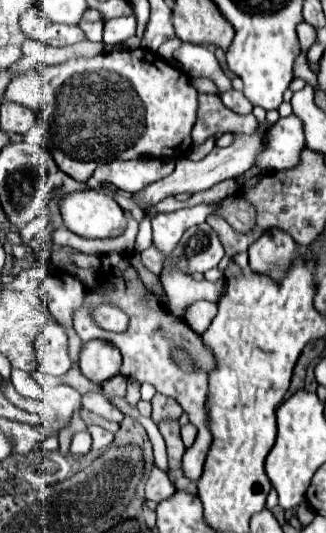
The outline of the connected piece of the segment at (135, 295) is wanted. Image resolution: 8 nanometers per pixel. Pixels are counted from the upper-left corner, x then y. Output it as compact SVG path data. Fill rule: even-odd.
M110 251L110 253L104 253L100 255L100 267L98 267L98 277L100 281L108 283L108 291L106 293L94 293L90 291L86 297L84 297L84 303L80 309L76 309L74 313L74 329L76 333L80 335L82 341L90 341L92 337L98 337L102 341L108 341L112 345L116 345L122 353L122 367L120 367L120 373L124 377L134 377L138 383L150 383L154 385L154 389L162 395L168 395L172 399L176 399L182 409L188 413L190 417L190 423L198 429L198 437L194 441L194 445L190 449L186 449L186 455L182 459L182 467L184 467L184 473L190 481L198 481L200 475L202 475L202 467L204 467L204 459L206 459L206 451L212 443L212 433L208 429L208 373L210 369L216 369L216 359L214 359L214 353L204 345L202 341L202 335L196 333L192 329L192 337L196 337L196 357L198 357L198 367L200 371L198 373L184 373L170 357L170 349L174 345L174 337L190 337L190 325L184 323L182 319L174 317L168 313L168 309L162 307L160 301L156 301L154 295L150 295L146 289L144 289L144 283L140 281L138 277L138 271L136 267L130 263L130 257L124 255L124 253L116 253L116 251ZM102 301L108 301L108 303L114 303L118 305L120 309L124 309L128 315L130 315L130 327L126 333L106 333L104 329L100 329L92 317L90 317L90 309L96 305L96 303L102 303Z

